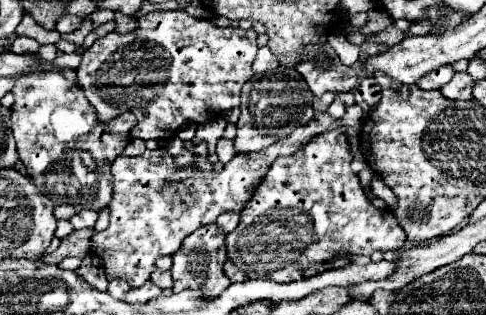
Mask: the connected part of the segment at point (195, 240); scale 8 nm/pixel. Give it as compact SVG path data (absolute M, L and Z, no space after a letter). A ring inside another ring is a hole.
M216 224L198 228L196 232L192 232L190 236L184 238L182 248L172 256L172 260L174 260L172 280L174 280L176 292L192 288L192 290L200 290L206 298L216 298L216 294L220 294L230 284L230 280L222 272L222 264L228 260L224 238L226 238L226 234Z

